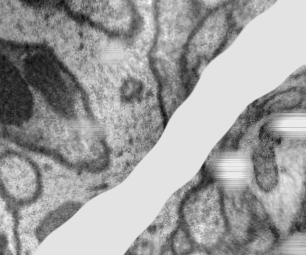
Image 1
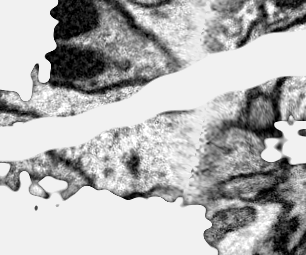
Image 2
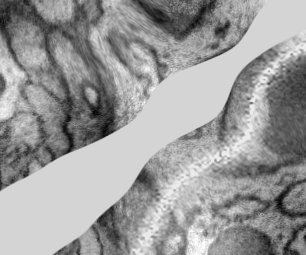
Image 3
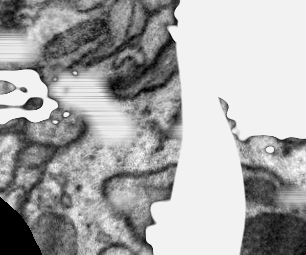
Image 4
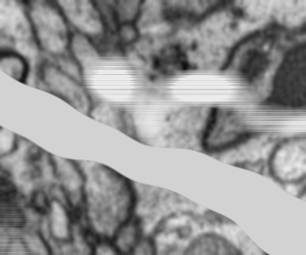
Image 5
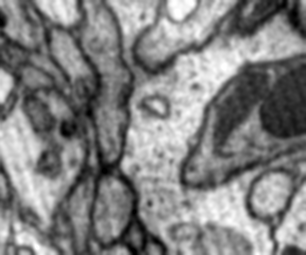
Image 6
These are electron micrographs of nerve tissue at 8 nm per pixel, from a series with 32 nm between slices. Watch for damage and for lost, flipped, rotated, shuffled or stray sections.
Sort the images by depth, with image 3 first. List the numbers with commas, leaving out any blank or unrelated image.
3, 5, 4, 2, 1, 6

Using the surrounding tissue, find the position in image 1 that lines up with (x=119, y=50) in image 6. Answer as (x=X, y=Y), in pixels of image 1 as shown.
(x=158, y=23)

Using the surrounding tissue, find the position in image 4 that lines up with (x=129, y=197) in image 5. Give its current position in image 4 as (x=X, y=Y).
(x=78, y=138)

